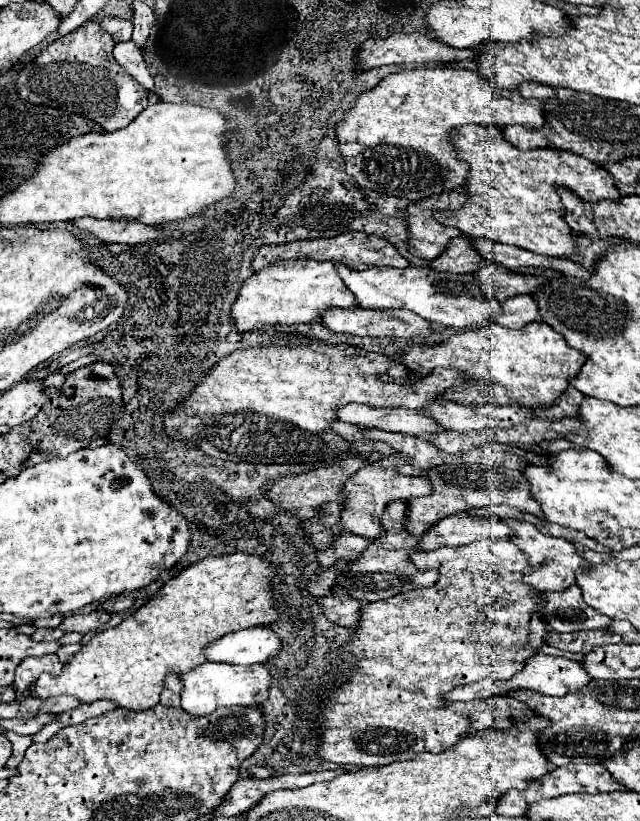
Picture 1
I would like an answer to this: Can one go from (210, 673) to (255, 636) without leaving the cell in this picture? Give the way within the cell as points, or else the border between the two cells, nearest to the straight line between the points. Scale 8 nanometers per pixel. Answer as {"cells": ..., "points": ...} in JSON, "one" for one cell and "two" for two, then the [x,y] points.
{"cells":"two","points":[[207,662],[229,663],[234,665],[245,666],[266,664]]}

